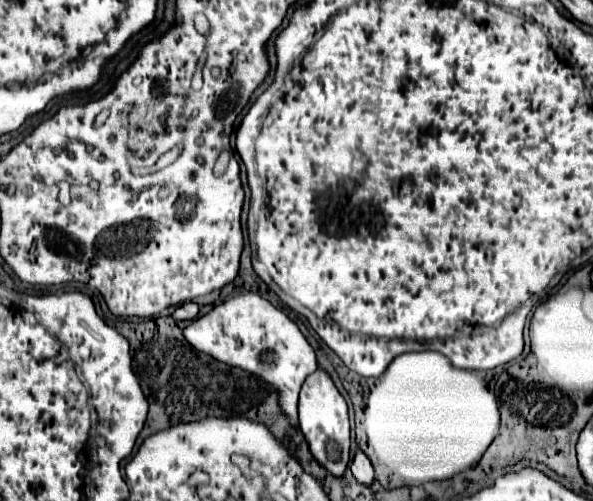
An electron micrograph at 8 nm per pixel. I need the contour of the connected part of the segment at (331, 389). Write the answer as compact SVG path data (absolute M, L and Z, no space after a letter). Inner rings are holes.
M317 370L315 376L309 376L299 394L299 424L301 432L309 444L313 458L335 478L343 478L349 466L349 416L347 404L335 384L331 382L329 374Z

